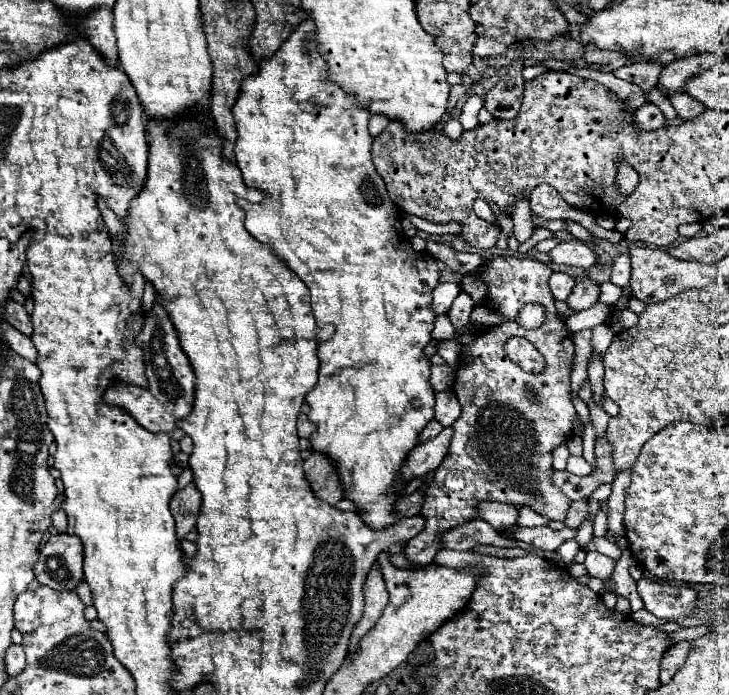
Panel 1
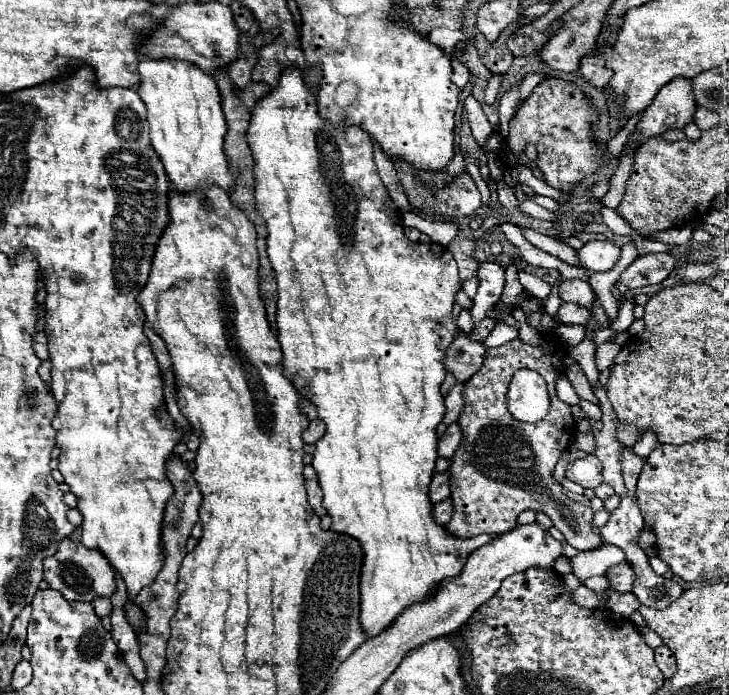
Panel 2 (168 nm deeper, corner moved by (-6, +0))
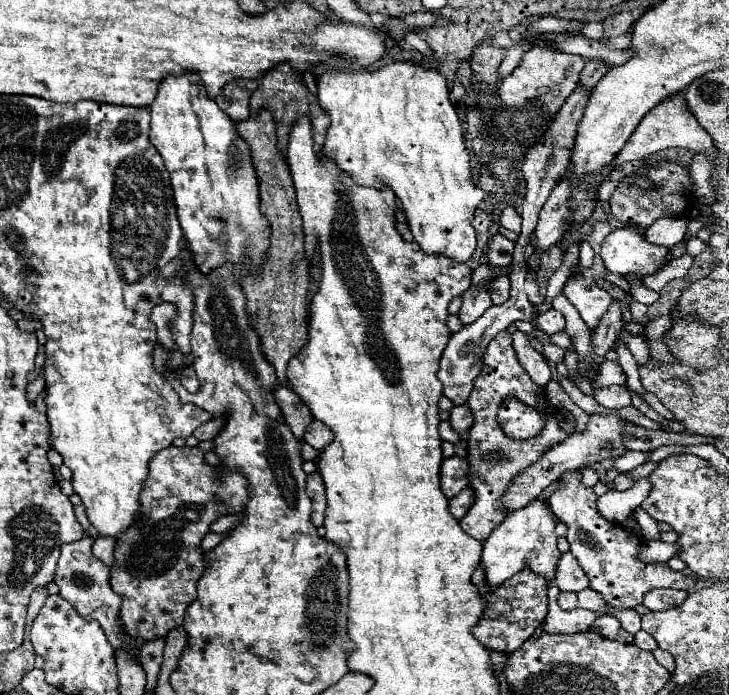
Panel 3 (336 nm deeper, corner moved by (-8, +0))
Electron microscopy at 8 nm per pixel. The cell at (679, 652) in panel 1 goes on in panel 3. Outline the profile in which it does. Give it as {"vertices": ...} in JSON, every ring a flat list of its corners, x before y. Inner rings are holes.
{"vertices":[[657,647,657,649,653,651,653,655,655,655,655,659,657,659,669,673,675,669,675,661,673,661,673,657,671,657,667,651,663,651,663,649]]}

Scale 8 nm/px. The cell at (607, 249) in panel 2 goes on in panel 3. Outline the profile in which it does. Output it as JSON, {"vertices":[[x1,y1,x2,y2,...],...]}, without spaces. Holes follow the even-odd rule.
{"vertices":[[637,227,611,231,601,245,601,259,607,271,637,273,641,277,661,271,669,263,669,249,653,245]]}

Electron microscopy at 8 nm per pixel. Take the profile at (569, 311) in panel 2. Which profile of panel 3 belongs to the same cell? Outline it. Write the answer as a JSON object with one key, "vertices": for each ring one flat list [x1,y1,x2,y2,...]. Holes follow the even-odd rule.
{"vertices":[[547,309,545,313,539,313,537,315,535,325,545,335,553,335,553,333,559,333,559,331,565,329,565,317,559,311,555,311,555,309]]}

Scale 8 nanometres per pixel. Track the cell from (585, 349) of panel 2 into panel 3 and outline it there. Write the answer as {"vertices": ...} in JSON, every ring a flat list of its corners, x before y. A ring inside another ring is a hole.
{"vertices":[[577,277,577,279,571,279,563,293,567,295,567,299,575,305,575,309,579,311,581,319,589,325,591,331,597,329,599,325,599,319,607,313,609,305,615,301,607,291,599,289,595,285,593,279,587,279,587,277]]}

